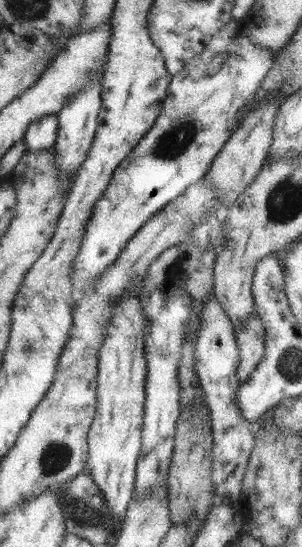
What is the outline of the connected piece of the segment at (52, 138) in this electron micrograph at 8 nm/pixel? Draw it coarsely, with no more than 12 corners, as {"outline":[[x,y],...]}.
{"outline":[[58,116],[32,121],[22,142],[31,152],[56,144]]}

